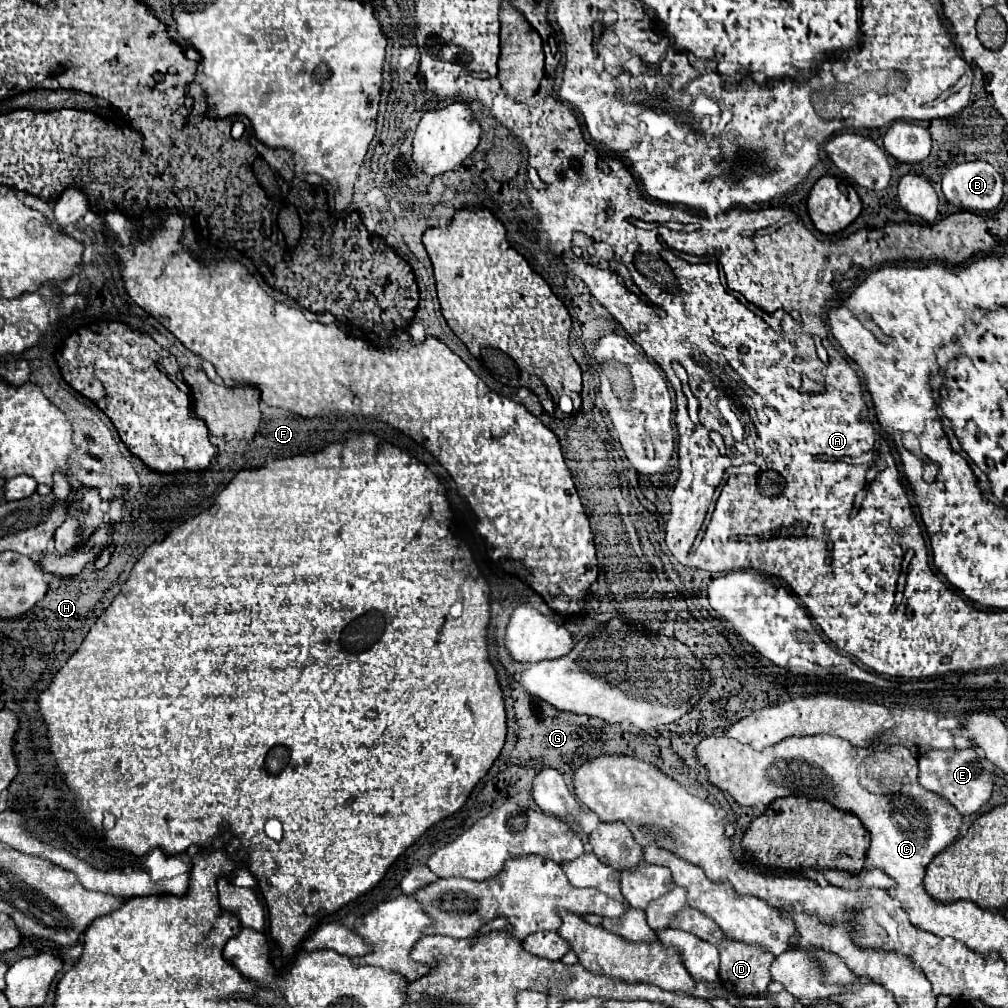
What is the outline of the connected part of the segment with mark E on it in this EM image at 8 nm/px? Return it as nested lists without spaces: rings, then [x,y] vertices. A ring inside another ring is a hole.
[[[975,748],[931,750],[931,754],[919,758],[919,784],[947,798],[961,814],[975,814],[991,796],[993,766]]]

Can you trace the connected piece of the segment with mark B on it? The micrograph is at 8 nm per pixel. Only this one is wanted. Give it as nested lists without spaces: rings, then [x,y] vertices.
[[[965,162],[947,170],[941,190],[957,210],[993,212],[1003,198],[1003,178],[987,162]]]

